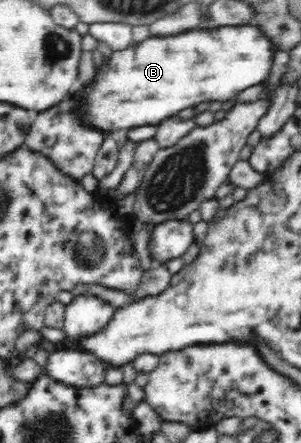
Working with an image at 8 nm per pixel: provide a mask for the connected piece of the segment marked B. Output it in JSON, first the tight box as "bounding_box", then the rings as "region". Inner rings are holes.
{"bounding_box":[74,24,275,135],"region":[[[252,24],[199,27],[174,36],[152,35],[128,48],[113,51],[104,66],[97,68],[94,80],[74,94],[74,98],[78,100],[76,110],[86,128],[94,128],[104,135],[148,124],[156,126],[186,108],[192,108],[201,102],[235,99],[241,90],[265,82],[273,66],[275,52],[269,40]]]}

